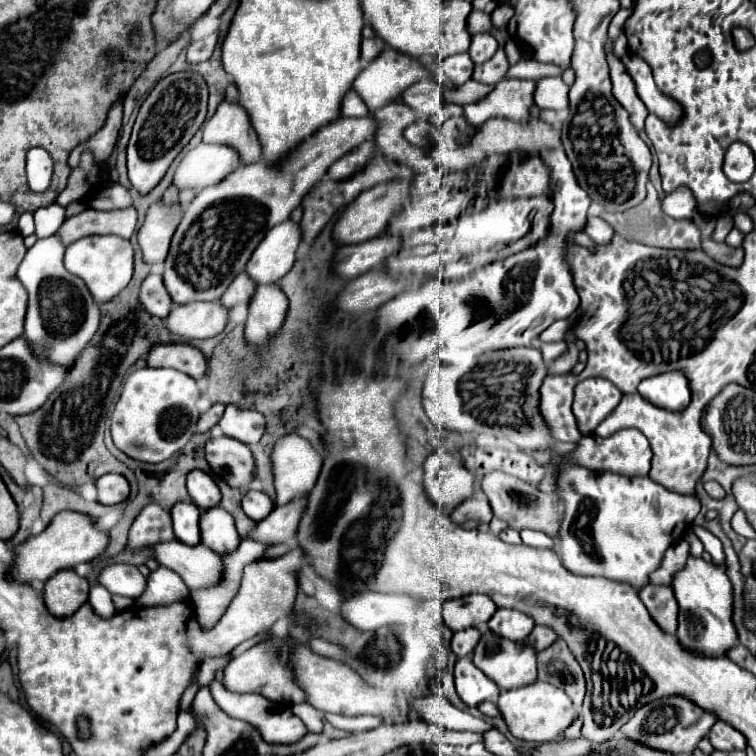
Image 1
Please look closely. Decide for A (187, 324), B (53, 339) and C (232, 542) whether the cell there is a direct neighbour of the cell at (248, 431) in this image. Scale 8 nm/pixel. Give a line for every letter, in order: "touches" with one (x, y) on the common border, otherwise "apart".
A: apart
B: apart
C: apart

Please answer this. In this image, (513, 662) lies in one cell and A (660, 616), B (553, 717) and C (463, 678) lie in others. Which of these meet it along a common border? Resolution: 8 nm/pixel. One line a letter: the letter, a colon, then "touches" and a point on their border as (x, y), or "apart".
A: apart
B: touches (520, 687)
C: touches (486, 675)

